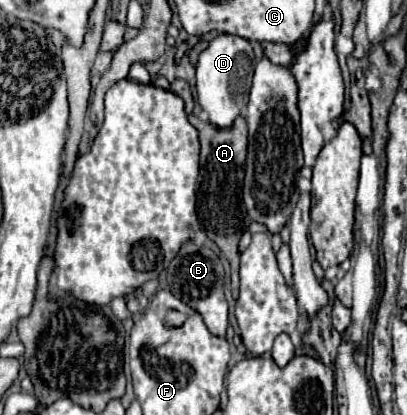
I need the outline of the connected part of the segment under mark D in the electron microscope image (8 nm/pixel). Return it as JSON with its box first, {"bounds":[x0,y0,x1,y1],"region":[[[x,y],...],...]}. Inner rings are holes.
{"bounds":[197,33,255,127],"region":[[[219,33],[197,61],[197,99],[209,121],[217,127],[231,127],[235,117],[243,113],[249,99],[251,77],[255,69],[255,53],[245,37]]]}

